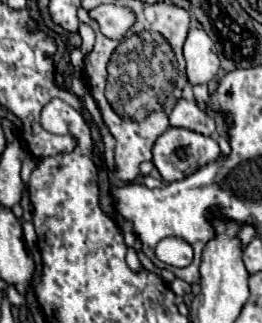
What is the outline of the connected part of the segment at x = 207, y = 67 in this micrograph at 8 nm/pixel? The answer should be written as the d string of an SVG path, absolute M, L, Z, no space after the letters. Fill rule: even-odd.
M192 28L188 32L188 38L184 42L184 58L190 84L208 84L220 68L214 42L200 28Z

